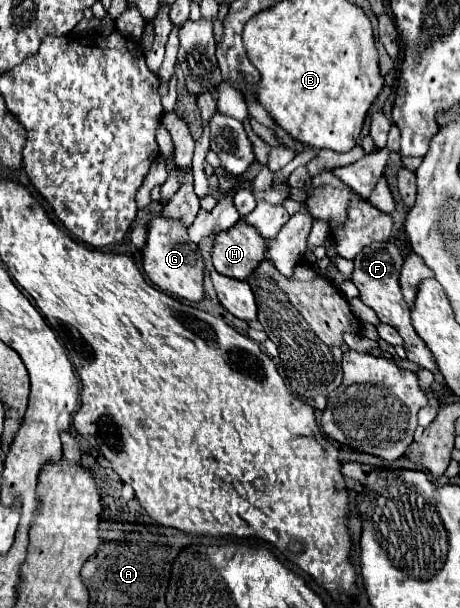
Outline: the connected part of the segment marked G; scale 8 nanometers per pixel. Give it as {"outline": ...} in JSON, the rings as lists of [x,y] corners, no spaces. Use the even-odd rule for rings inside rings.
{"outline":[[[158,215],[150,223],[150,229],[148,229],[148,241],[146,241],[146,247],[142,249],[142,265],[144,265],[144,271],[150,277],[150,281],[160,291],[166,291],[174,297],[188,299],[194,303],[204,297],[204,289],[202,289],[204,261],[202,261],[198,245],[194,245],[188,239],[184,225],[178,225],[176,221]]]}

